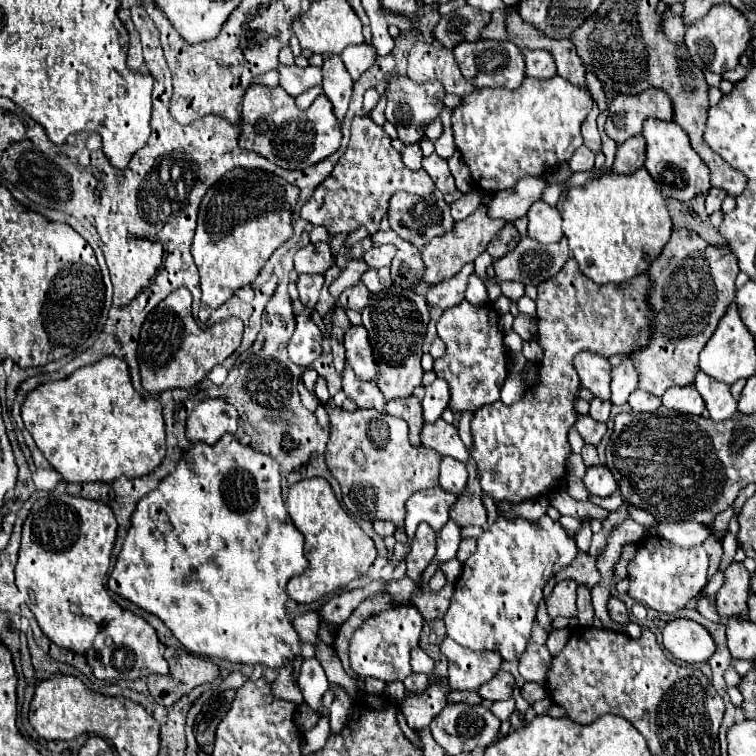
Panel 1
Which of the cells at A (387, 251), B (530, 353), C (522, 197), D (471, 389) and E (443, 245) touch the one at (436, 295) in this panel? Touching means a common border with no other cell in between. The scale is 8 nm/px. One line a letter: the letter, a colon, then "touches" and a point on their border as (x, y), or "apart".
A: apart
B: apart
C: apart
D: touches (454, 304)
E: touches (450, 276)

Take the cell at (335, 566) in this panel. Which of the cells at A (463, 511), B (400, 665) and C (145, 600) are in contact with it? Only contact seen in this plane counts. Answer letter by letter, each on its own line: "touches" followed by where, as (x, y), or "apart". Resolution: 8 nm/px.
A: apart
B: apart
C: touches (303, 546)

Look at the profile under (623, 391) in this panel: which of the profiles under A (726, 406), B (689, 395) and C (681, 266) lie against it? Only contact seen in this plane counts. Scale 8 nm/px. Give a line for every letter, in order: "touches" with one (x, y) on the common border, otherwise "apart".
A: apart
B: apart
C: touches (637, 371)

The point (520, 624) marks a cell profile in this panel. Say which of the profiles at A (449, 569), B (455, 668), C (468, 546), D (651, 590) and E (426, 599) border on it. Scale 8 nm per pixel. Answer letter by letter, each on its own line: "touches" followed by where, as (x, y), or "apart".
A: touches (460, 574)
B: touches (473, 649)
C: touches (472, 552)
D: apart
E: touches (450, 602)

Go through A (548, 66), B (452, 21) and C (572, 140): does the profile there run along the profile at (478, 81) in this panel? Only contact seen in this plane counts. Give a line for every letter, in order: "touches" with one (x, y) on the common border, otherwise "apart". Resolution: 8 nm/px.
A: touches (525, 63)
B: touches (466, 40)
C: touches (503, 86)

